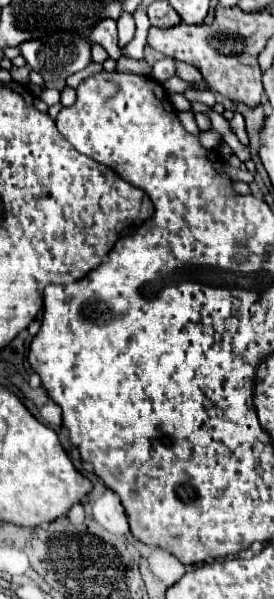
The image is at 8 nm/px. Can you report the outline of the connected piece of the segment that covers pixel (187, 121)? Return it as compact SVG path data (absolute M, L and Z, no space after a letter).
M183 111L177 114L181 124L187 132L198 135L200 130L195 122L194 113L192 111Z

